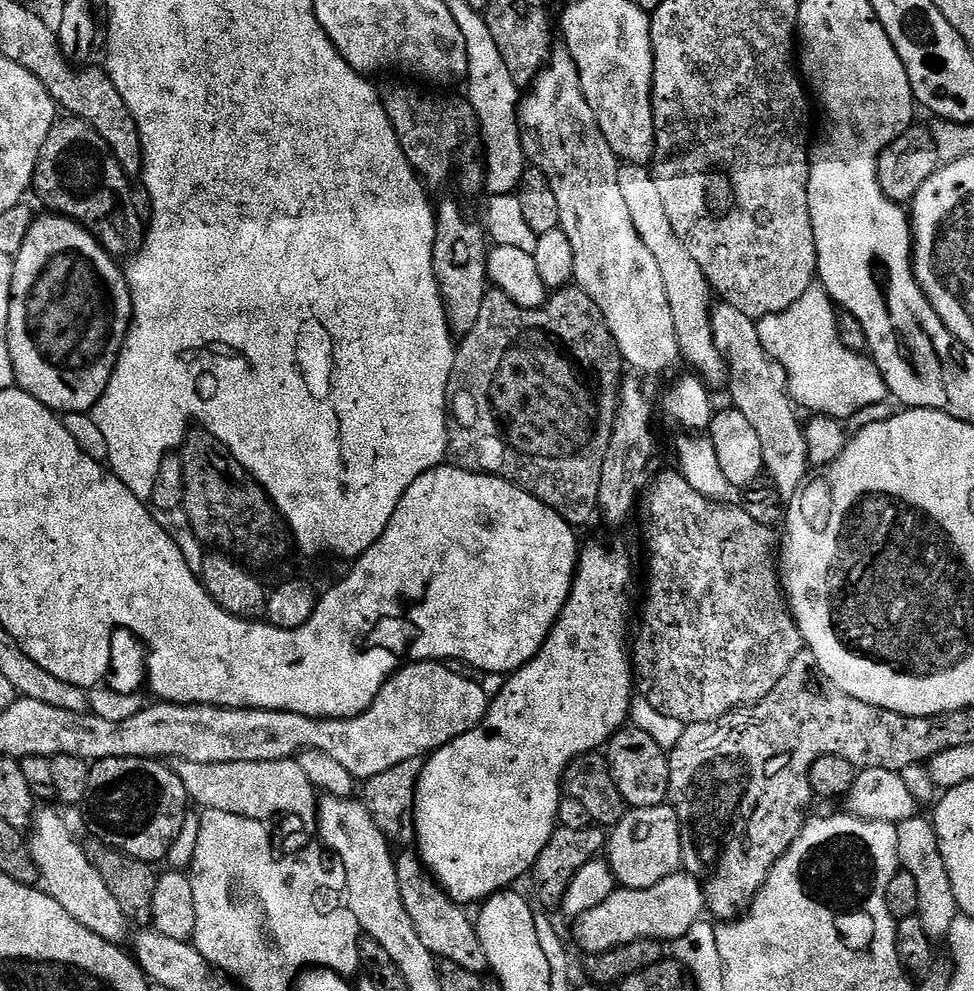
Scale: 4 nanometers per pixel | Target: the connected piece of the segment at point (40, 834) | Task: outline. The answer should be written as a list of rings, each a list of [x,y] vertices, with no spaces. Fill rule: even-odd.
[[[41,807],[34,817],[32,834],[28,848],[40,871],[39,883],[43,891],[53,896],[70,918],[82,922],[86,930],[98,934],[103,940],[123,941],[128,932],[129,917],[125,916],[122,906],[118,906],[118,898],[110,894],[110,886],[106,886],[102,874],[98,874],[96,867],[88,861],[81,841],[72,837],[63,818],[54,809]]]

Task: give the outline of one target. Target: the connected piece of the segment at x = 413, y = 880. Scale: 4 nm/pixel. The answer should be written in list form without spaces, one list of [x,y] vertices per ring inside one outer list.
[[[415,851],[401,852],[404,853],[396,856],[398,890],[402,894],[402,906],[406,906],[406,914],[410,914],[410,922],[414,922],[418,938],[422,938],[422,946],[426,946],[426,950],[430,950],[441,961],[449,960],[477,974],[487,973],[489,966],[486,950],[482,950],[473,917],[468,917],[464,913],[467,911],[436,883]]]

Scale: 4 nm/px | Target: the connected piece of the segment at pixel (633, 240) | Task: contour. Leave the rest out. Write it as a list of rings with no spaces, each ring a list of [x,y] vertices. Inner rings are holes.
[[[553,51],[552,59],[544,65],[521,99],[518,115],[525,157],[548,175],[554,198],[558,198],[558,206],[563,213],[559,227],[568,236],[574,250],[572,275],[575,283],[580,283],[581,290],[604,315],[604,324],[612,335],[609,336],[611,343],[616,345],[621,361],[625,360],[634,371],[645,372],[648,376],[666,371],[675,360],[681,359],[681,354],[674,330],[674,314],[670,314],[666,286],[662,282],[662,270],[658,270],[654,254],[640,237],[640,229],[634,226],[630,210],[626,210],[626,198],[622,198],[622,186],[618,186],[621,165],[602,134],[590,102],[586,102],[582,94],[578,66],[568,51]]]

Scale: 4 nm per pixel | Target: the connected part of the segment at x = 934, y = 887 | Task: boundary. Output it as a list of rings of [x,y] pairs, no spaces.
[[[918,814],[895,825],[894,835],[898,838],[900,868],[914,874],[914,882],[918,886],[918,915],[922,926],[933,941],[943,941],[957,918],[958,909],[950,886],[950,874],[946,874],[946,862],[942,862],[936,825],[931,819],[923,820],[923,815]]]

